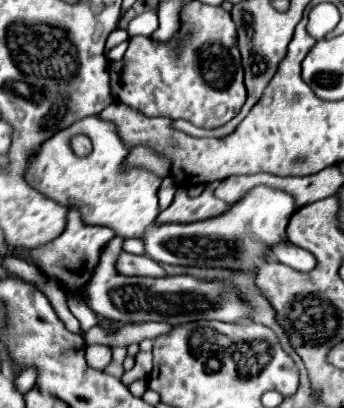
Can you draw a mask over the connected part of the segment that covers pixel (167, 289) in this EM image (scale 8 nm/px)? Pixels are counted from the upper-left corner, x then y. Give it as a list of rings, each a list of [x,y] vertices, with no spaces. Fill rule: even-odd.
[[[116,236],[102,252],[100,264],[92,284],[86,286],[84,298],[86,304],[100,316],[122,322],[168,322],[180,326],[194,320],[220,320],[236,322],[248,316],[248,308],[240,302],[238,292],[232,284],[222,282],[204,282],[192,276],[168,276],[168,278],[132,278],[118,272],[116,262],[122,252],[122,240]]]

